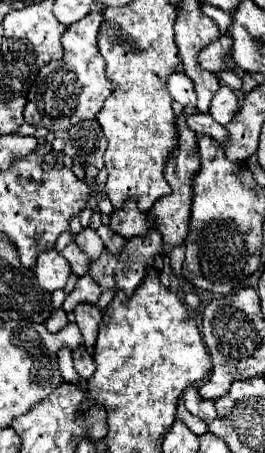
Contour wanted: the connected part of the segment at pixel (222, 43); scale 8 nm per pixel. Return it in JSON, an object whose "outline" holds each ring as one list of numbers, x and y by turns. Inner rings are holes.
{"outline":[[221,34,217,40,213,40,199,52,199,64,207,72,219,76,219,72,223,70,233,70,229,64,225,64,225,56,229,56,231,52,233,52,233,40]]}

